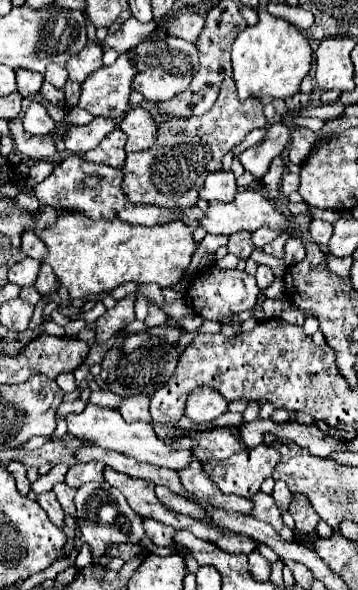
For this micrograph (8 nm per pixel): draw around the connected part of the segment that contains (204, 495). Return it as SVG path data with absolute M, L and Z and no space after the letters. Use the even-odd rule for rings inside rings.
M193 458L193 462L187 468L179 470L179 478L181 478L183 490L187 494L191 494L199 502L211 504L213 508L223 508L223 510L241 512L241 514L247 514L251 508L251 500L223 494L217 488L217 484L213 484L213 480L209 480L209 474L203 470L203 464L197 458Z

